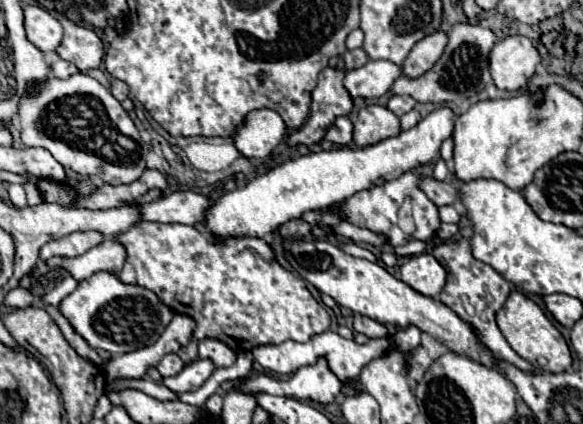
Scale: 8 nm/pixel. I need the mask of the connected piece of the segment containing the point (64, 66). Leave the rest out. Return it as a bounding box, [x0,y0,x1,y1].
[49,59,79,79]

